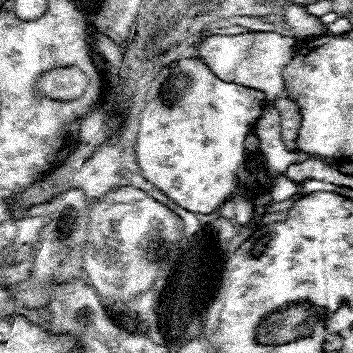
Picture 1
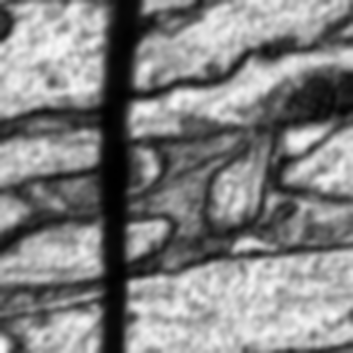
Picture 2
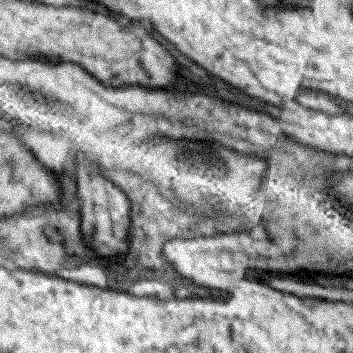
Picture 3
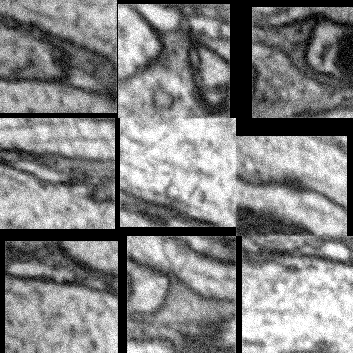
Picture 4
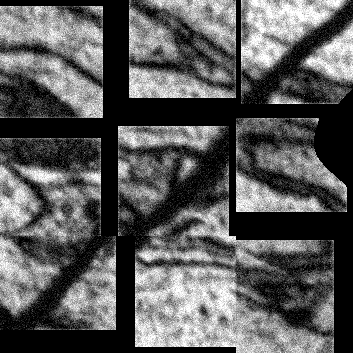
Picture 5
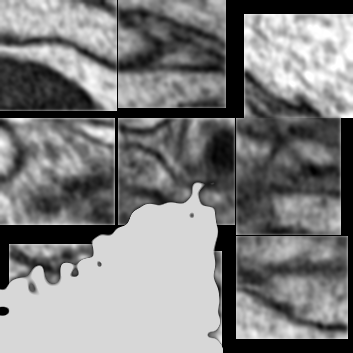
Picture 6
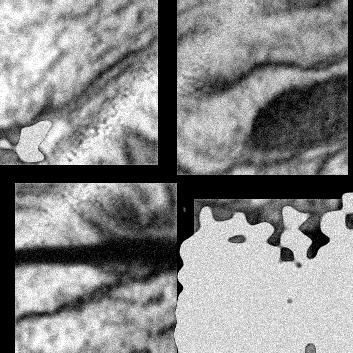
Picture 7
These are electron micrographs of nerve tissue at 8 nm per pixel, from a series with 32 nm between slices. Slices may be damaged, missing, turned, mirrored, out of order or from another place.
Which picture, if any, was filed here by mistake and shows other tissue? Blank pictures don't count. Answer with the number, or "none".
1

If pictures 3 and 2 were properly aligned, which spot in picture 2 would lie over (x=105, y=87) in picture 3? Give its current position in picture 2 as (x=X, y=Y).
(x=220, y=79)

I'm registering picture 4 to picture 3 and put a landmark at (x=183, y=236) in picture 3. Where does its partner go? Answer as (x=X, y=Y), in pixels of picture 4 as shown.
(x=313, y=105)

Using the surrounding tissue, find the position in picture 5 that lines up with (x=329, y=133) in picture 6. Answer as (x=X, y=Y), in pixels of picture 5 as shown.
(x=314, y=94)

